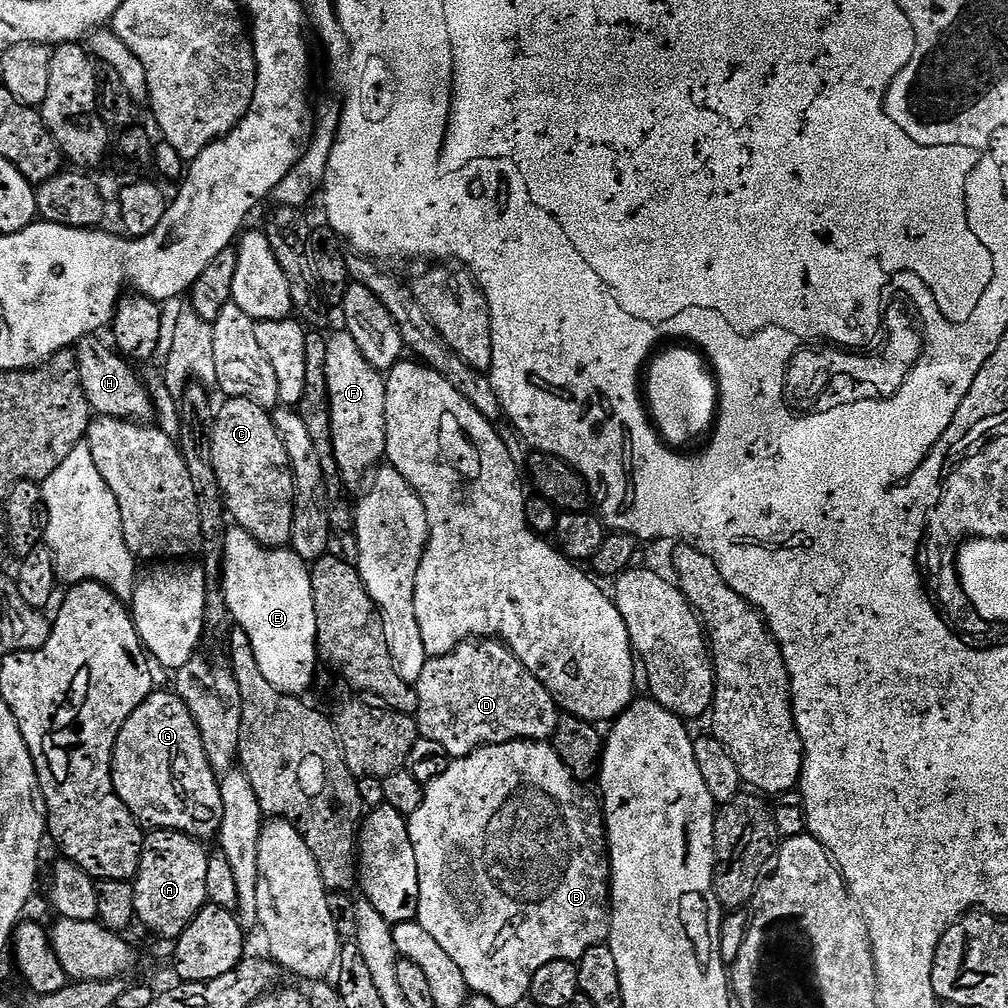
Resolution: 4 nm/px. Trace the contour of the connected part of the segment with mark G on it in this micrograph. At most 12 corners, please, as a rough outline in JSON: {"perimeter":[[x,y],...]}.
{"perimeter":[[175,691],[126,718],[112,785],[141,825],[201,842],[218,773]]}

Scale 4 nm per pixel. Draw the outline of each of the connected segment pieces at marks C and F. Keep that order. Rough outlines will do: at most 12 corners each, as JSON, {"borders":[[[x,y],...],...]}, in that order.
{"borders":[[[237,396],[210,424],[227,515],[289,547],[295,480],[269,409]],[[347,330],[326,382],[349,489],[386,456],[386,380]]]}

